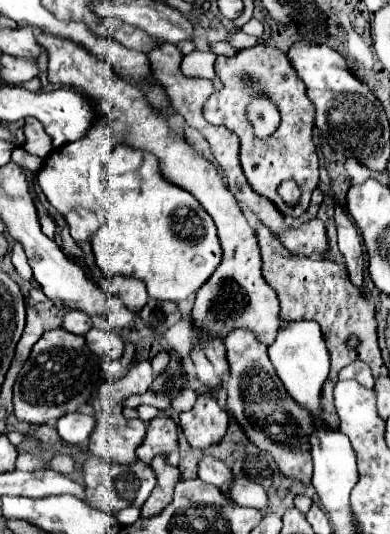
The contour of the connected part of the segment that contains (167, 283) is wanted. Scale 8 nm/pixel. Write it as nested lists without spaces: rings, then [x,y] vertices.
[[[117,146],[93,176],[89,212],[97,216],[99,230],[91,246],[102,275],[139,278],[153,300],[183,302],[195,294],[223,258],[215,224],[203,206],[185,190],[163,182],[155,170],[155,158],[143,154],[143,150]]]

